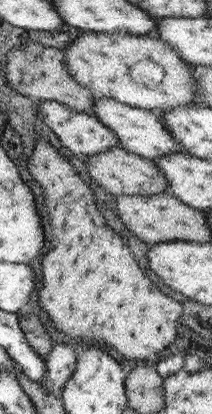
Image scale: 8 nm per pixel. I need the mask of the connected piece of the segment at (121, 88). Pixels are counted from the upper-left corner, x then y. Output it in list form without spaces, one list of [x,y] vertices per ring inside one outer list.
[[[83,31],[79,36],[68,35],[64,39],[72,41],[57,45],[64,47],[61,51],[65,57],[65,68],[76,83],[86,87],[95,98],[109,98],[129,107],[158,113],[196,102],[196,84],[189,63],[153,34]]]

